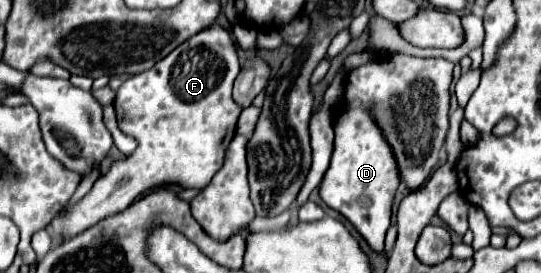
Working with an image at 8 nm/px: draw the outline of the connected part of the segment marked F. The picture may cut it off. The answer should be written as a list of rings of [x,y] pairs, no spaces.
[[[211,25],[193,35],[189,41],[181,43],[165,59],[155,63],[149,71],[129,77],[119,87],[113,105],[117,111],[119,129],[137,139],[137,149],[125,159],[115,161],[111,169],[95,181],[93,189],[83,199],[71,205],[65,215],[59,215],[51,221],[49,225],[51,237],[63,241],[71,239],[73,235],[97,225],[101,219],[125,211],[139,195],[155,187],[181,185],[183,189],[201,191],[221,169],[229,139],[233,139],[235,135],[235,123],[239,119],[241,107],[237,107],[237,103],[233,101],[231,89],[237,73],[239,73],[239,59],[233,37],[221,25]]]

